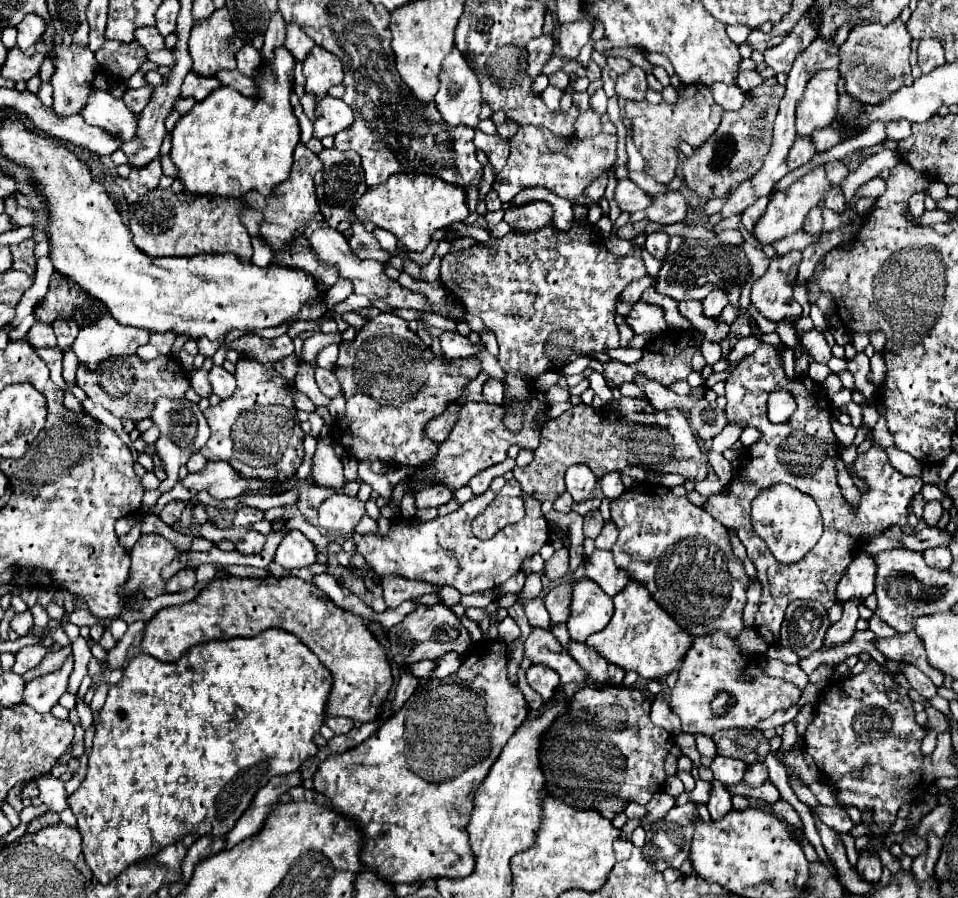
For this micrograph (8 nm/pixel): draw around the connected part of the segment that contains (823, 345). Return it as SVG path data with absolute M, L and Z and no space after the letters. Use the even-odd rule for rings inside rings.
M811 329L811 331L807 331L807 333L801 333L801 335L799 335L799 341L803 341L805 351L807 351L817 363L827 363L827 361L833 357L829 343L825 341L823 333L819 333L817 329Z

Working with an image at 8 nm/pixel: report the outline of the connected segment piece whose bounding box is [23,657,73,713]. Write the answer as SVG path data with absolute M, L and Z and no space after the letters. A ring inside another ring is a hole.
M69 657L59 671L29 681L23 693L23 703L27 703L37 713L49 713L49 709L67 691L71 671L73 671L73 657Z

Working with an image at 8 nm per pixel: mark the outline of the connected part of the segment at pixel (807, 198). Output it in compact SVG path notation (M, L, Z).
M817 165L813 171L809 171L805 177L797 179L795 183L791 183L785 191L779 191L771 197L769 201L769 207L765 211L765 215L757 221L755 225L755 239L763 245L769 245L773 241L779 241L791 233L797 233L803 229L803 221L807 217L807 213L819 205L819 201L831 191L831 181L827 179L827 173L825 173L825 165Z

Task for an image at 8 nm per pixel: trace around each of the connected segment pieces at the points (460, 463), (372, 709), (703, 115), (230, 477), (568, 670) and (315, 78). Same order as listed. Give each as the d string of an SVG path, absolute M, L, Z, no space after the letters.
M535 393L533 399L529 399L529 409L525 411L525 425L519 433L513 433L501 425L501 417L505 415L505 407L501 405L483 405L483 403L463 403L459 411L459 419L449 433L449 437L439 445L437 455L431 459L433 463L423 463L409 481L415 483L415 493L423 491L429 485L445 485L449 489L459 489L465 487L473 475L481 473L483 469L497 465L505 461L507 449L511 445L519 447L529 447L535 449L539 441L539 429L535 427L535 417L539 411L547 409L547 403L541 393Z
M297 577L213 579L193 601L157 611L157 615L145 627L141 649L161 661L177 661L195 645L215 639L251 637L271 627L279 627L297 635L331 671L333 693L327 705L327 717L341 715L361 723L369 723L379 717L379 711L393 685L391 665L385 649L359 615L337 607L317 585Z
M683 85L679 91L679 101L675 105L667 105L667 103L649 105L647 101L643 101L643 103L627 101L625 113L633 125L633 143L649 165L647 173L655 181L667 185L667 183L671 183L671 179L675 175L675 167L677 167L677 143L687 141L693 147L703 145L719 127L723 109L713 101L711 87Z
M209 461L201 471L189 473L183 479L185 489L207 491L215 499L231 499L239 497L243 491L269 487L273 481L245 481L237 477L237 471L225 461Z
M531 631L531 635L525 641L525 657L529 657L533 664L542 663L557 671L563 685L571 681L585 681L585 671L561 647L561 643L555 639L551 631Z
M313 47L307 59L303 61L303 75L305 75L305 93L313 93L315 101L321 101L329 87L339 85L343 81L343 67L333 53Z

